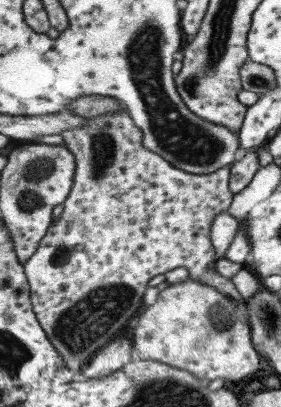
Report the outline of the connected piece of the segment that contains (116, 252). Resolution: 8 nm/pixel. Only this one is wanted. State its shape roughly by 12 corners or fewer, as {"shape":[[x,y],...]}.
{"shape":[[126,110],[61,132],[75,185],[24,266],[81,372],[152,278],[243,301],[213,224],[231,166],[146,150]]}

